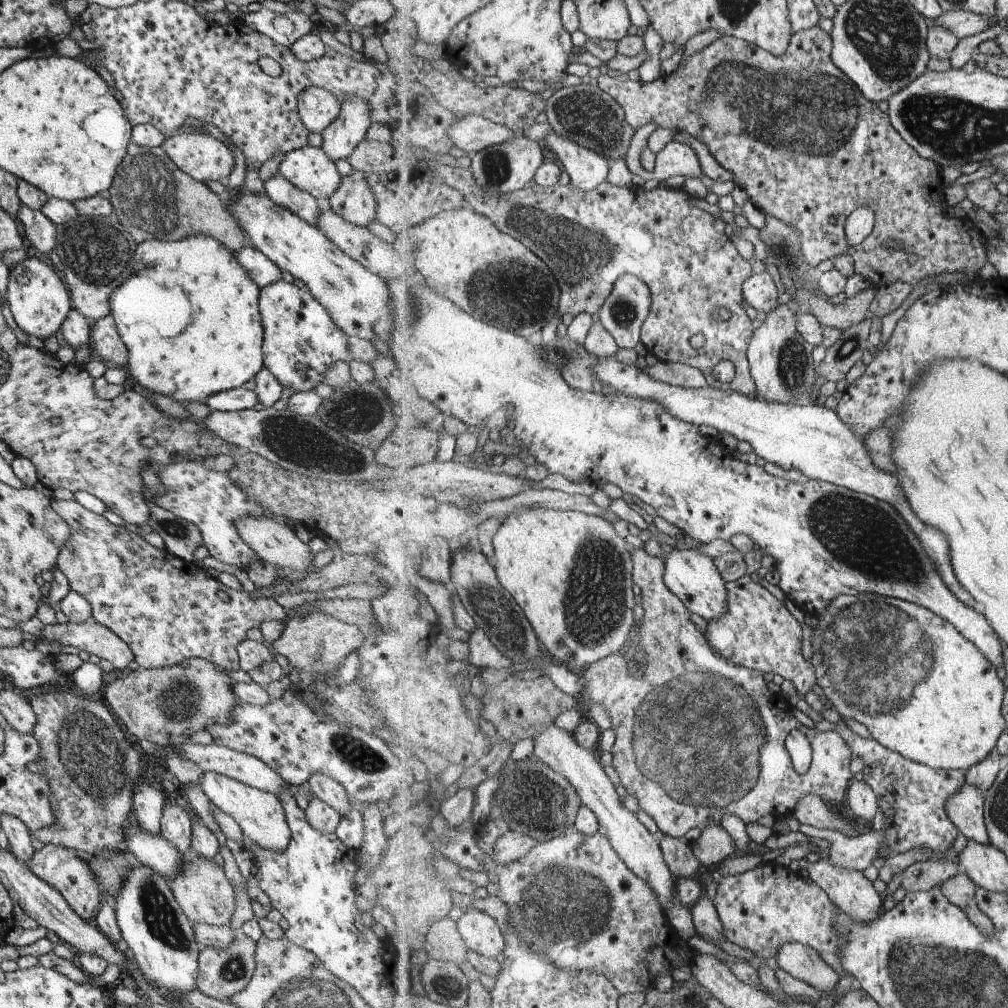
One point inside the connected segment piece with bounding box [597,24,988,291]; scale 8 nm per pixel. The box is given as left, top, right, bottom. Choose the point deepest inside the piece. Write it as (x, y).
(814, 149)

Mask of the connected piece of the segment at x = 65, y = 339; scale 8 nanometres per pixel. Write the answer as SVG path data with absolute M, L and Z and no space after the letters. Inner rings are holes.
M73 308L68 310L58 335L62 343L74 350L75 359L86 360L87 352L90 350L90 327L90 321L83 315Z

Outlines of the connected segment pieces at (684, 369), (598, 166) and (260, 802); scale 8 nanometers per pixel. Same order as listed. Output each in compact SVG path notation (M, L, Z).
M659 360L643 370L651 375L651 378L676 387L700 389L708 385L706 374L702 370L683 363Z
M555 132L545 141L555 150L564 170L569 174L573 187L589 192L608 180L612 160L601 152L578 145Z
M211 771L202 773L199 784L208 802L233 818L235 824L241 829L245 841L275 852L282 852L286 848L290 830L285 822L282 806L273 793L244 785L235 779Z

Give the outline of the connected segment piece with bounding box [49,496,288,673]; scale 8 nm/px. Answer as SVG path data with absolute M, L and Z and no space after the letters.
M49 497L51 508L67 523L70 535L58 550L55 568L66 577L71 591L79 593L90 604L90 616L118 636L131 651L132 660L141 670L168 667L195 656L208 660L228 673L238 670L236 646L246 638L245 631L259 627L264 620L285 621L287 610L273 599L249 598L248 592L231 590L215 577L185 562L165 549L153 547L142 532L133 527L122 527L108 522L102 515L85 509L77 501L62 501Z

